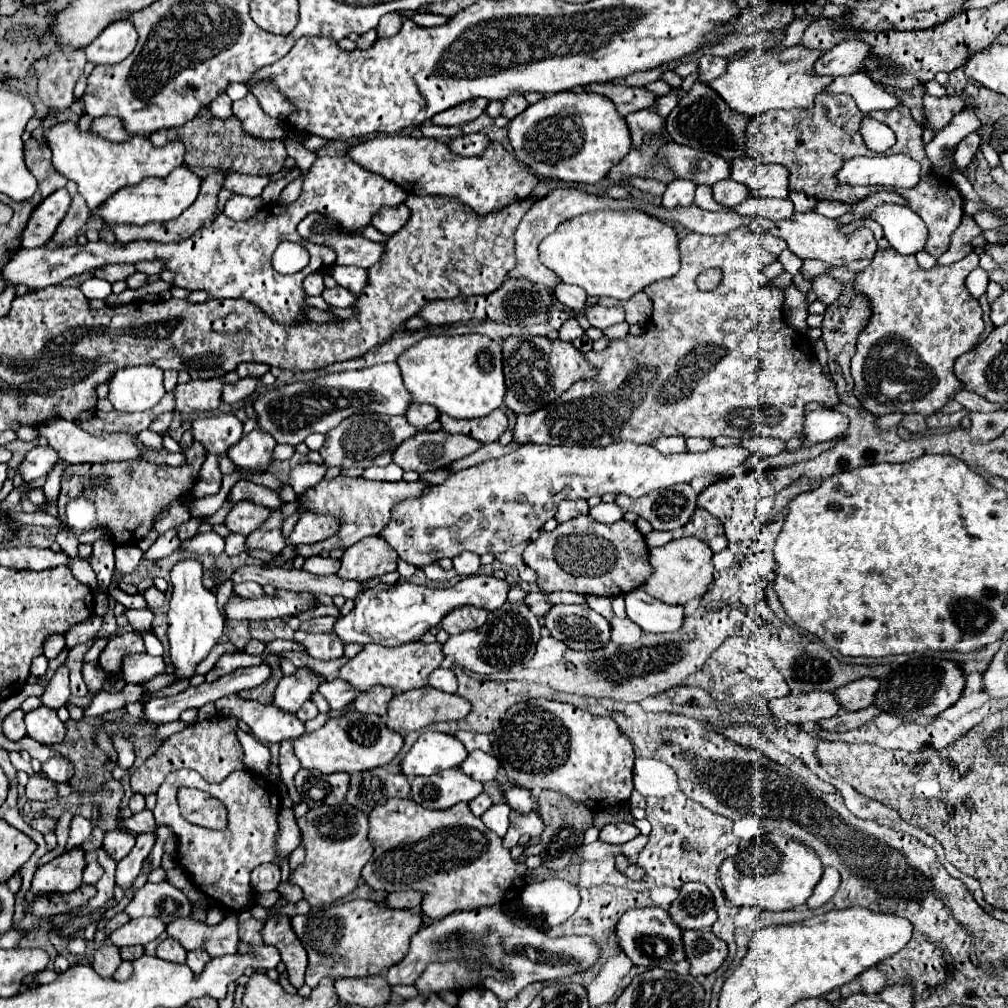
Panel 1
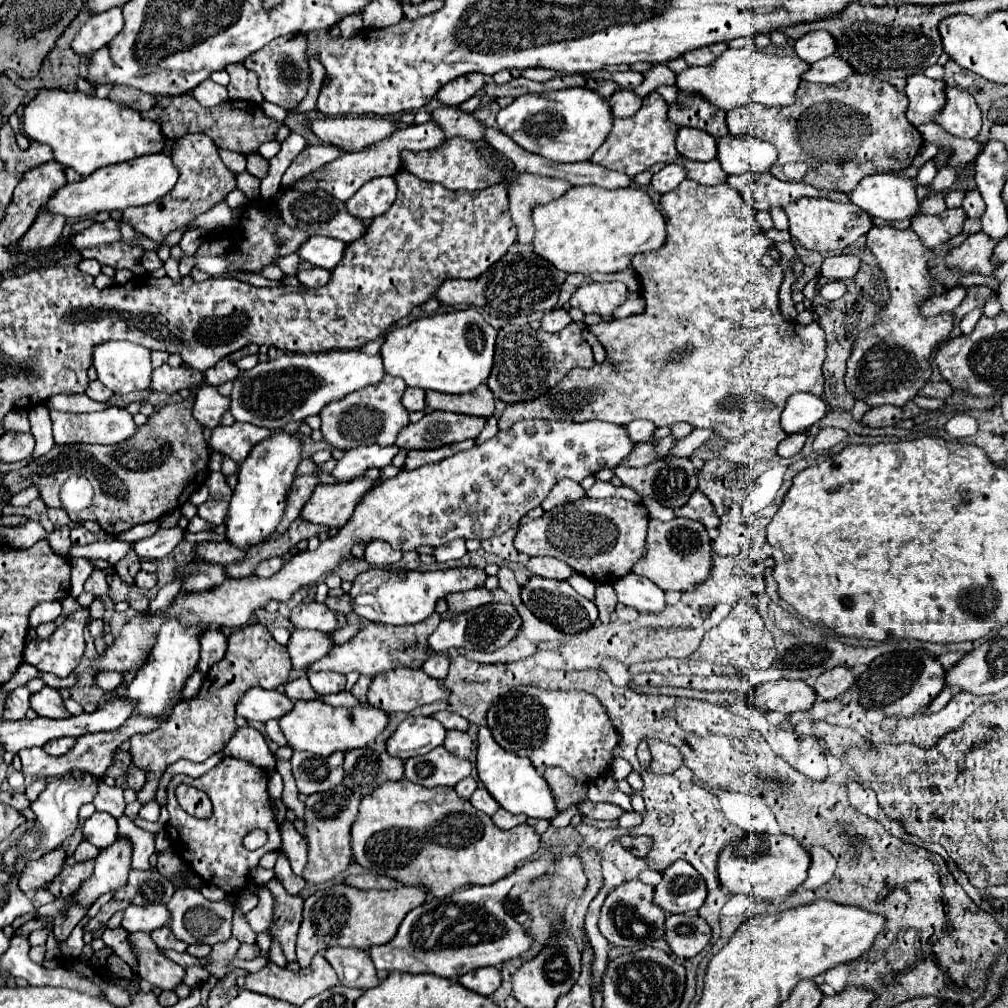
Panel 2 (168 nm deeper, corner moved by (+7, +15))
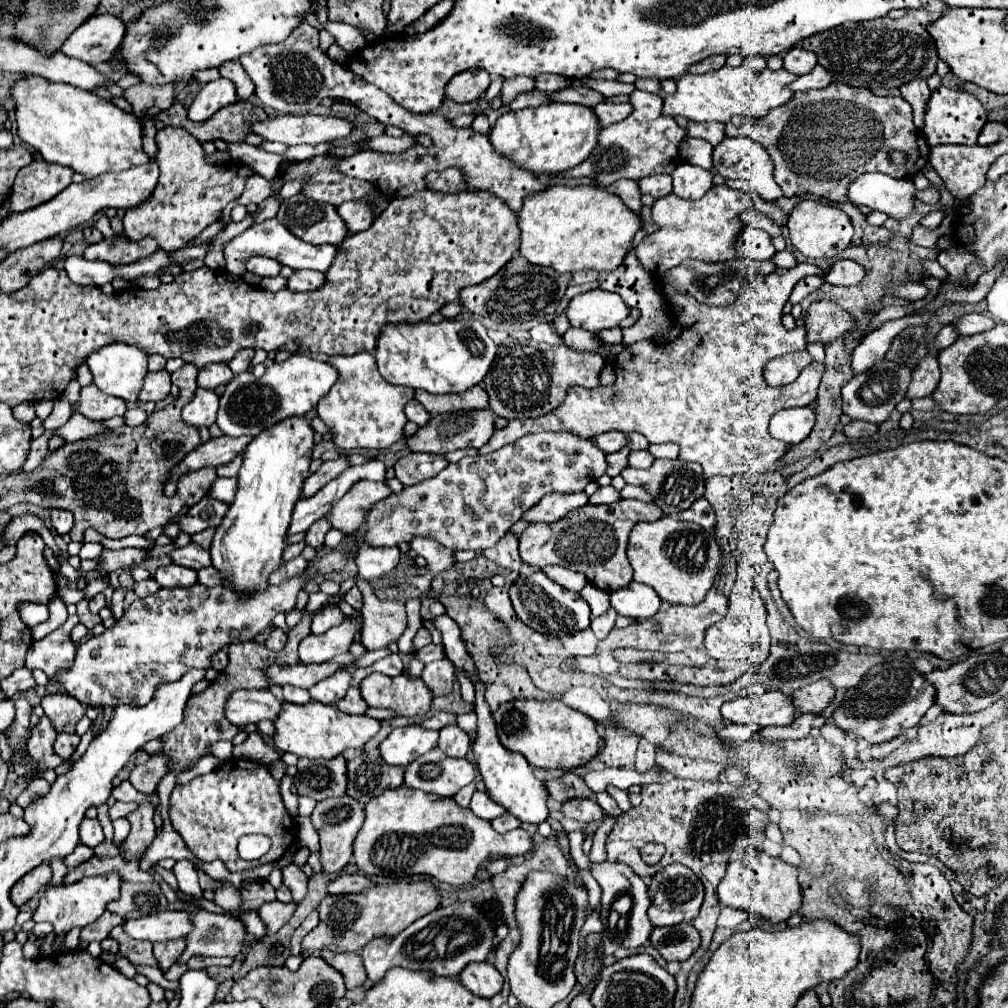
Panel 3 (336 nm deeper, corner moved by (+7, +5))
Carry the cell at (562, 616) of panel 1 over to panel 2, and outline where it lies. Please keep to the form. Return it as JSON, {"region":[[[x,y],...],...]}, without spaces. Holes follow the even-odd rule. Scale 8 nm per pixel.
{"region":[[[531,576],[529,582],[521,590],[521,600],[539,620],[543,620],[543,622],[551,624],[553,628],[567,632],[567,634],[587,630],[597,620],[597,606],[591,600],[587,600],[585,596],[579,596],[567,582],[561,582],[561,580]]]}

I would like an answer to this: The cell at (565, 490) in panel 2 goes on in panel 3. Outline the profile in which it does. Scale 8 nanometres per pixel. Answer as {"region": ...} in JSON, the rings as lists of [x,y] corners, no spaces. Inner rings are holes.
{"region":[[[569,492],[569,494],[547,494],[537,502],[537,506],[531,506],[525,510],[525,516],[521,520],[525,522],[557,522],[563,518],[569,510],[581,508],[587,504],[585,492]]]}

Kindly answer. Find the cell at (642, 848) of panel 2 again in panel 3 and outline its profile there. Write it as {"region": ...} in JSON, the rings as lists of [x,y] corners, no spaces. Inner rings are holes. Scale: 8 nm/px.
{"region":[[[645,844],[643,848],[641,848],[641,858],[647,862],[647,864],[657,864],[661,858],[663,858],[663,854],[665,854],[665,846],[661,846],[661,844]]]}

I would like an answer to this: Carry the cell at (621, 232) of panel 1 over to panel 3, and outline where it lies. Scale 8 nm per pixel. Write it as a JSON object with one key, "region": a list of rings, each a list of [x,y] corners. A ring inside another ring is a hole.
{"region":[[[549,186],[541,194],[529,194],[523,198],[523,208],[517,214],[519,230],[521,230],[521,248],[519,254],[527,258],[531,264],[537,266],[549,266],[557,270],[559,274],[565,272],[579,272],[579,270],[615,270],[635,236],[635,232],[641,228],[641,218],[631,212],[623,200],[617,194],[609,194],[607,190],[601,190],[597,186]]]}

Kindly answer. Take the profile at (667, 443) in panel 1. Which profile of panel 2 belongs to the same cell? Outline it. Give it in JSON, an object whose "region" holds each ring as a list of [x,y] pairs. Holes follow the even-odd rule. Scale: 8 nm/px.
{"region":[[[633,420],[625,428],[627,428],[631,440],[635,440],[635,442],[649,442],[657,430],[657,426],[649,424],[647,420]]]}

